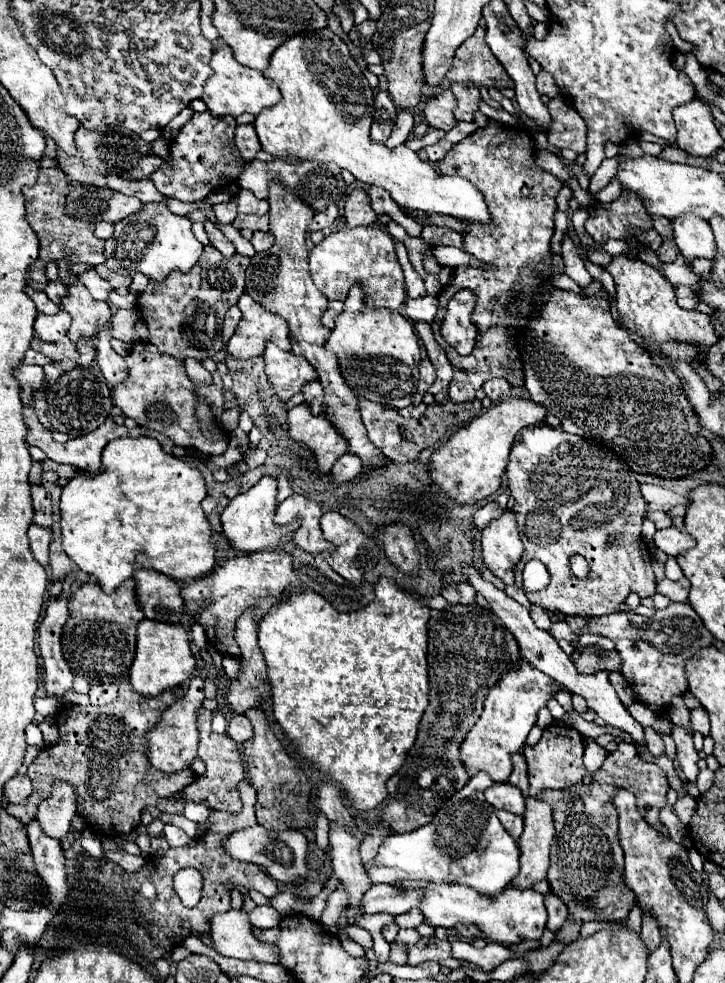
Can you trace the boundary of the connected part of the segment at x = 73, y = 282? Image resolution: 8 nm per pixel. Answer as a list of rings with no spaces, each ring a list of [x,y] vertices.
[[[64,258],[58,264],[58,274],[60,280],[66,284],[68,294],[62,300],[62,308],[70,312],[72,316],[72,326],[68,330],[68,338],[72,342],[78,342],[84,336],[96,336],[100,332],[100,326],[110,322],[112,310],[108,302],[94,300],[88,292],[88,288],[82,284],[78,274],[70,272],[70,262]]]

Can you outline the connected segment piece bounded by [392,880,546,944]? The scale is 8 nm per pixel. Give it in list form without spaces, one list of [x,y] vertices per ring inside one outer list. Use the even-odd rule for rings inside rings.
[[[400,880],[392,884],[394,888],[424,888],[424,900],[420,900],[420,910],[426,920],[436,926],[454,928],[460,922],[476,924],[486,934],[488,940],[502,942],[502,944],[518,944],[524,940],[538,940],[546,928],[546,908],[544,896],[534,890],[518,890],[506,888],[496,896],[482,896],[468,886],[438,886],[428,882],[410,882]]]

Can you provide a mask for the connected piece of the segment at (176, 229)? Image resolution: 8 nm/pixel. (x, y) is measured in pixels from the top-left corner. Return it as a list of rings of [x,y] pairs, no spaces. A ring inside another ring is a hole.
[[[144,204],[140,212],[116,222],[114,226],[114,234],[112,238],[106,240],[106,248],[104,248],[104,256],[108,258],[106,260],[106,266],[114,272],[120,272],[120,274],[128,274],[132,276],[134,272],[142,272],[146,274],[148,278],[152,280],[162,280],[166,278],[172,270],[182,270],[182,272],[188,272],[188,268],[192,268],[200,254],[202,254],[202,244],[196,240],[196,236],[192,234],[192,222],[186,218],[186,216],[176,216],[172,214],[164,204]]]

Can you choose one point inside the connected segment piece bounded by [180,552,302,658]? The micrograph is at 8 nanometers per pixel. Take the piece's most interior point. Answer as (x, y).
(259, 579)

